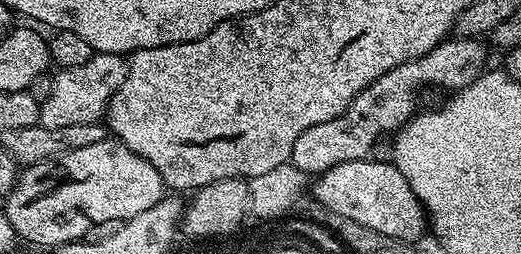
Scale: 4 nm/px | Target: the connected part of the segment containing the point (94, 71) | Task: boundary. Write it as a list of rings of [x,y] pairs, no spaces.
[[[94,52],[83,66],[62,68],[52,73],[51,95],[40,104],[40,125],[51,130],[63,130],[63,126],[87,126],[96,124],[108,113],[111,98],[125,81],[127,60],[124,55]]]

